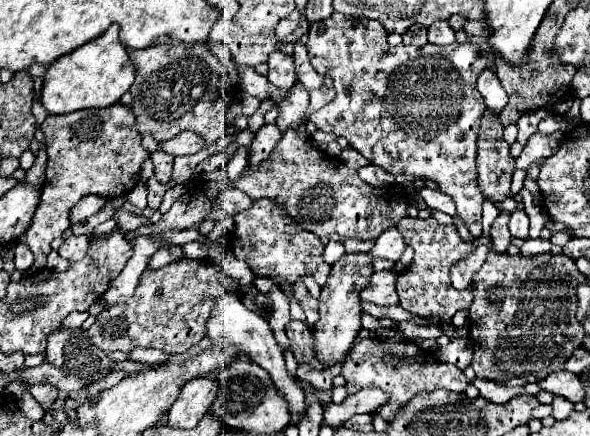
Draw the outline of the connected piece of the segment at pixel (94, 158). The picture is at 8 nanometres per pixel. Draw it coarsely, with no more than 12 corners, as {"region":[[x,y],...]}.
{"region":[[131,107],[41,123],[47,175],[19,243],[43,269],[85,195],[129,193],[149,157]]}

